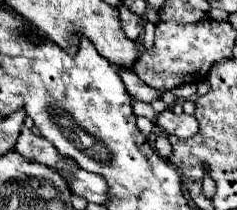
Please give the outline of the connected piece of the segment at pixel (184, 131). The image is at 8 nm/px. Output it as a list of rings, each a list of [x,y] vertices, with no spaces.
[[[170,109],[162,111],[156,115],[154,125],[168,135],[176,135],[176,137],[194,137],[198,133],[198,123],[192,115],[176,115]]]

